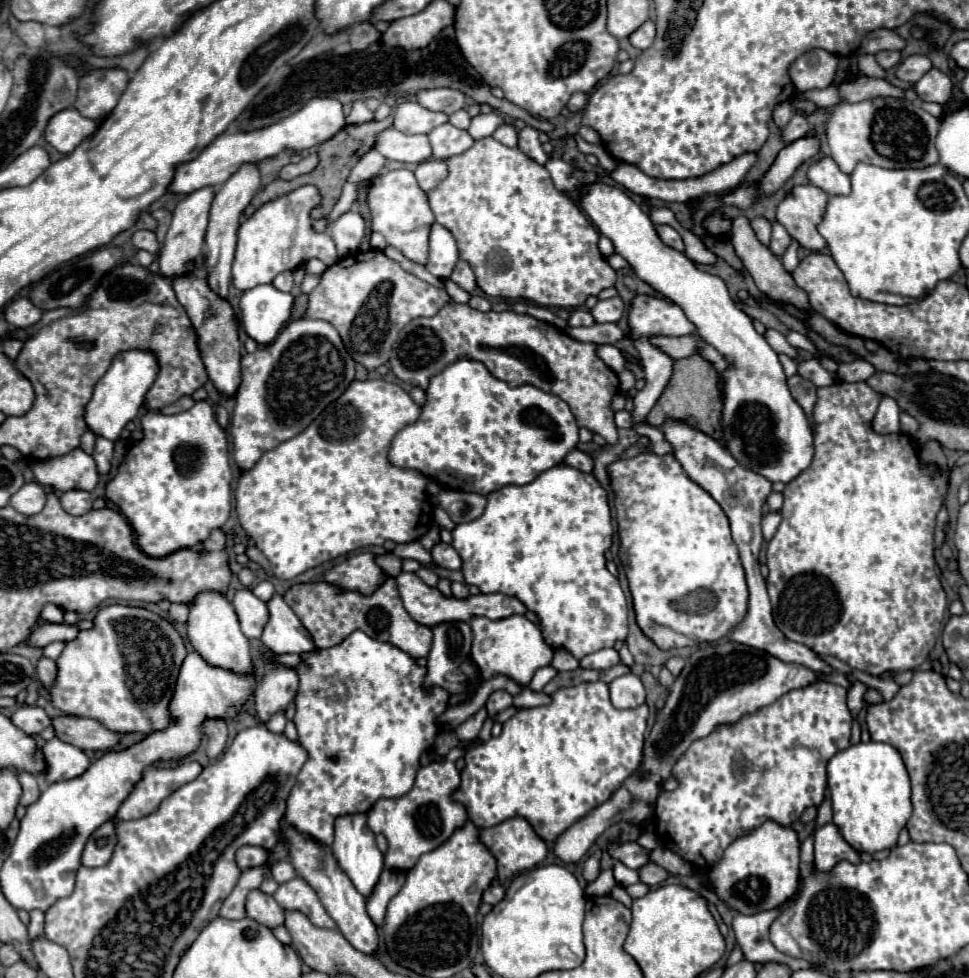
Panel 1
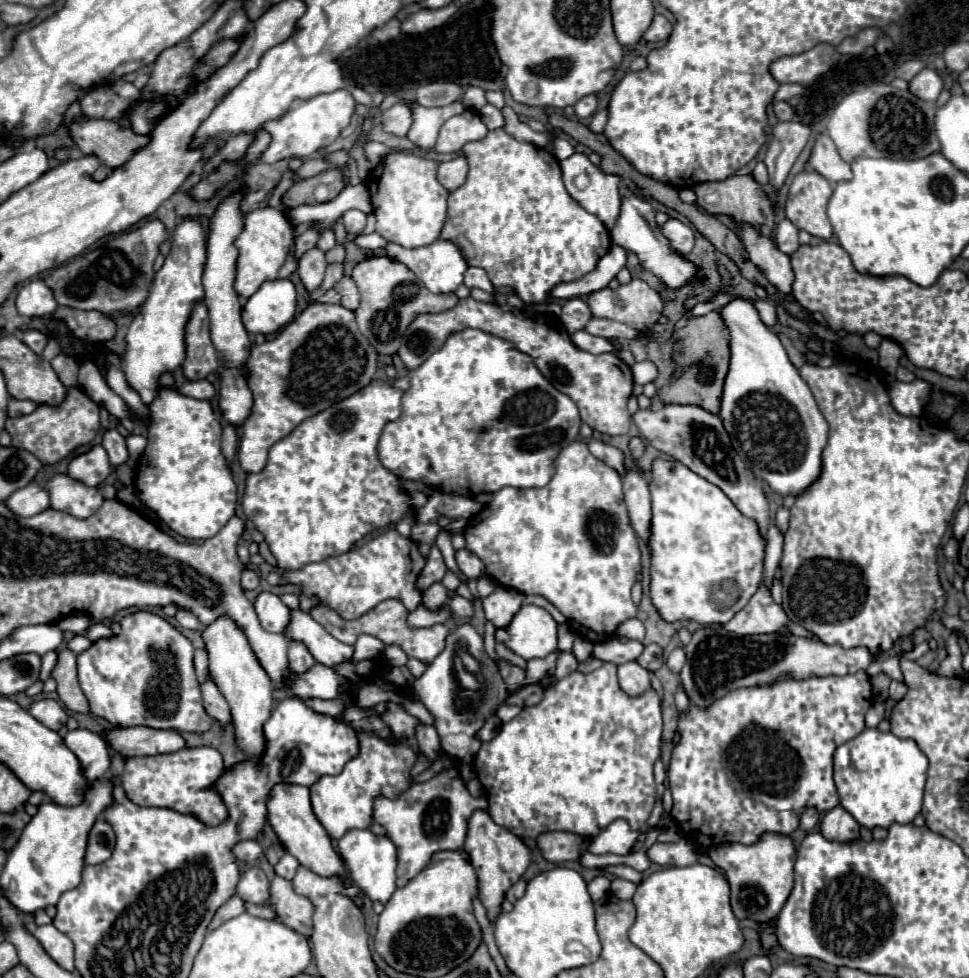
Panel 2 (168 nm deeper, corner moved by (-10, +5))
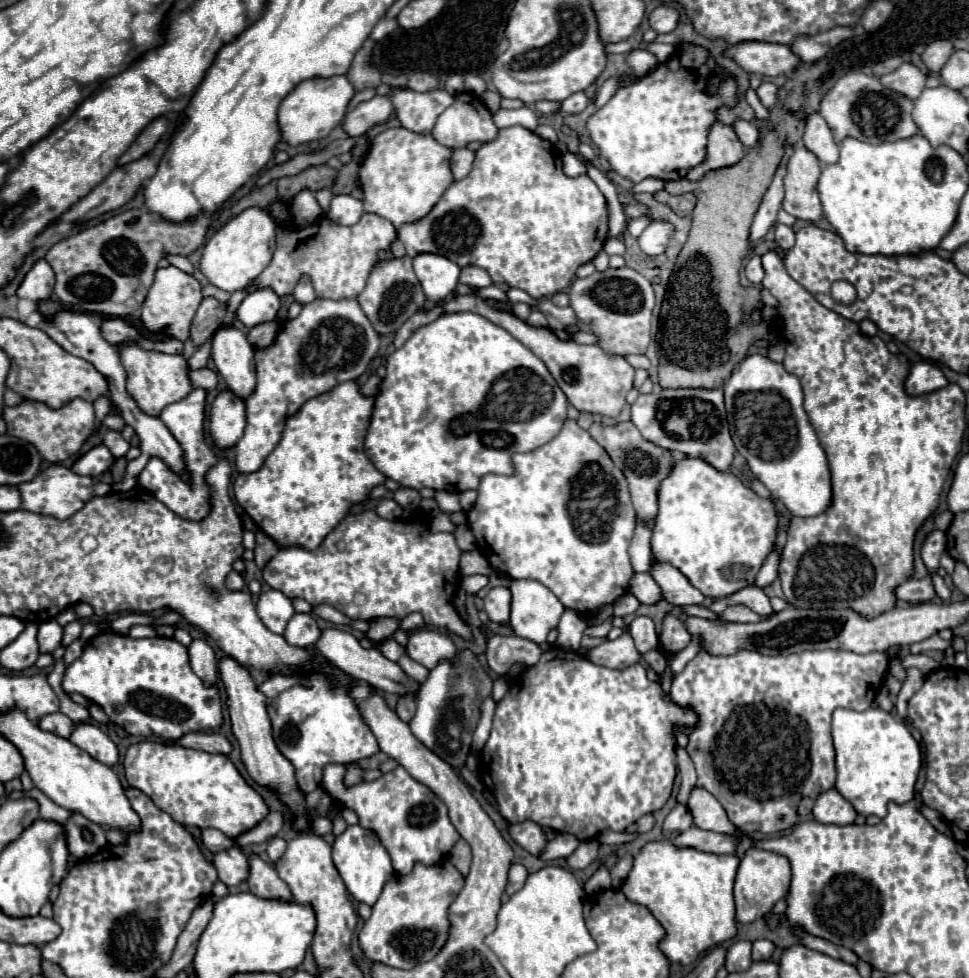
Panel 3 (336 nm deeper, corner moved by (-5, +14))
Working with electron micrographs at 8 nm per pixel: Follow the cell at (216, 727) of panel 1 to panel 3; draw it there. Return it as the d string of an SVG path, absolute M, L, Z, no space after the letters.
M194 640L188 648L192 672L204 682L204 686L214 686L218 682L216 656L212 646L206 640Z

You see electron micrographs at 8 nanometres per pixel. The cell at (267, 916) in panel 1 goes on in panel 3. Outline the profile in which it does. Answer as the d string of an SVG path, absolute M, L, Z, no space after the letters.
M230 848L226 852L214 854L214 866L218 870L218 878L226 886L238 886L250 876L250 860L240 848Z

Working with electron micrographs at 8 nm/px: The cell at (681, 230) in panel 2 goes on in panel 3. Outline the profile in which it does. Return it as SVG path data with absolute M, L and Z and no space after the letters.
M652 220L650 226L640 234L638 244L644 254L648 256L658 256L666 250L674 234L674 226L668 220Z

